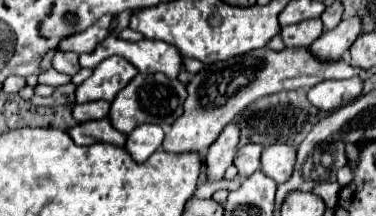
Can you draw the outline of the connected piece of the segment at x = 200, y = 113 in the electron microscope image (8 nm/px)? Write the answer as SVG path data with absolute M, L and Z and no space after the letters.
M268 47L248 51L244 55L218 61L212 65L206 65L200 73L192 75L186 91L186 103L184 103L184 113L172 123L172 129L166 133L164 139L164 151L166 153L198 153L200 159L204 161L204 155L208 147L216 141L220 131L252 101L288 91L288 89L300 89L300 87L314 87L316 83L324 79L350 79L360 73L358 67L352 67L346 61L338 63L322 63L316 61L308 49L298 47L298 49L282 49L282 51L272 51Z

